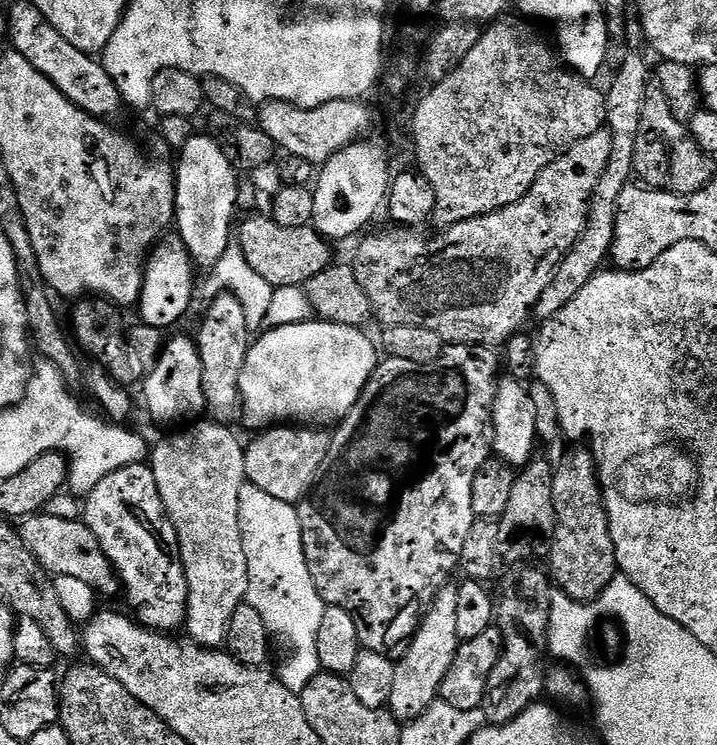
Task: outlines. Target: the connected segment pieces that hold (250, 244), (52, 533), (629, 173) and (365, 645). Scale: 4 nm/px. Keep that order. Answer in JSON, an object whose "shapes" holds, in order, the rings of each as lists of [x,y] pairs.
{"shapes":[[[[271,215],[252,216],[244,225],[239,225],[238,240],[244,251],[243,259],[257,276],[264,279],[265,285],[272,288],[282,286],[303,286],[314,274],[322,274],[333,263],[332,248],[327,239],[315,227],[287,228],[278,226]]],[[[48,514],[27,517],[21,523],[24,525],[19,525],[18,528],[23,547],[30,553],[32,559],[53,577],[78,578],[82,582],[91,584],[101,593],[110,591],[112,576],[114,580],[114,569],[108,557],[100,549],[100,544],[94,538],[92,531],[79,519],[63,520],[60,516],[44,515]]],[[[620,146],[620,152],[611,152],[610,162],[606,170],[598,180],[594,194],[588,207],[588,222],[582,235],[575,242],[575,246],[564,256],[560,267],[553,273],[553,280],[542,292],[542,298],[534,309],[535,317],[539,321],[546,321],[554,314],[562,311],[582,290],[586,282],[592,280],[593,276],[603,267],[602,262],[607,261],[611,253],[613,234],[616,229],[617,202],[621,192],[626,188],[633,177],[633,158],[635,146]]],[[[449,344],[434,362],[429,364],[419,364],[418,362],[406,362],[406,358],[394,358],[388,356],[381,359],[377,363],[376,368],[372,371],[372,376],[366,382],[366,386],[362,390],[362,394],[358,398],[358,402],[354,402],[354,406],[346,415],[344,419],[339,421],[338,427],[335,429],[334,435],[330,440],[330,451],[326,461],[326,467],[323,469],[322,475],[319,477],[318,483],[310,493],[310,498],[305,499],[299,505],[298,511],[300,513],[300,521],[302,522],[302,546],[306,554],[306,566],[312,575],[314,586],[318,590],[320,597],[324,599],[325,605],[329,608],[341,608],[350,614],[350,618],[354,618],[354,626],[358,626],[358,638],[360,639],[361,649],[365,652],[377,652],[383,656],[392,654],[392,651],[403,649],[411,640],[412,635],[416,632],[416,627],[420,625],[421,620],[424,618],[425,612],[428,607],[434,602],[434,598],[441,592],[445,584],[453,579],[452,571],[455,573],[460,567],[460,555],[462,554],[462,546],[466,543],[466,537],[470,535],[470,526],[474,526],[478,517],[474,514],[474,498],[472,491],[474,490],[474,478],[478,474],[478,470],[484,464],[489,463],[490,460],[490,425],[492,423],[492,403],[496,397],[496,385],[498,383],[498,375],[496,376],[496,356],[491,347],[481,346],[478,344]]]]}

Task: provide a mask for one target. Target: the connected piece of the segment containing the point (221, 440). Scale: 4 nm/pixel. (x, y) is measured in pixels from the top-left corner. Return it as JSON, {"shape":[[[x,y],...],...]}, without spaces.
{"shape":[[[193,423],[188,426],[193,428],[166,437],[153,452],[151,449],[150,467],[160,501],[176,531],[188,583],[187,635],[201,648],[216,650],[227,641],[230,618],[248,594],[248,567],[238,522],[238,498],[246,483],[245,445],[228,429],[231,427],[207,423]]]}

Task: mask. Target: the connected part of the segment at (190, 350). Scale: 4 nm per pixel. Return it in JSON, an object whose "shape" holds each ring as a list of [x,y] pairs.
{"shape":[[[176,336],[163,345],[144,380],[144,408],[160,424],[176,424],[179,420],[191,421],[195,412],[203,413],[202,358],[197,341],[188,336]]]}

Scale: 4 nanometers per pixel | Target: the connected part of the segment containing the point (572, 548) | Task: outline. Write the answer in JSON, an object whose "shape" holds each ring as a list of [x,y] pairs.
{"shape":[[[591,451],[572,452],[561,462],[552,474],[552,493],[554,494],[554,510],[556,511],[556,533],[550,541],[552,548],[552,568],[550,576],[555,587],[566,593],[572,600],[595,602],[612,584],[618,575],[616,567],[616,547],[610,538],[608,529],[608,513],[602,503],[602,489],[598,479],[598,464]]]}

